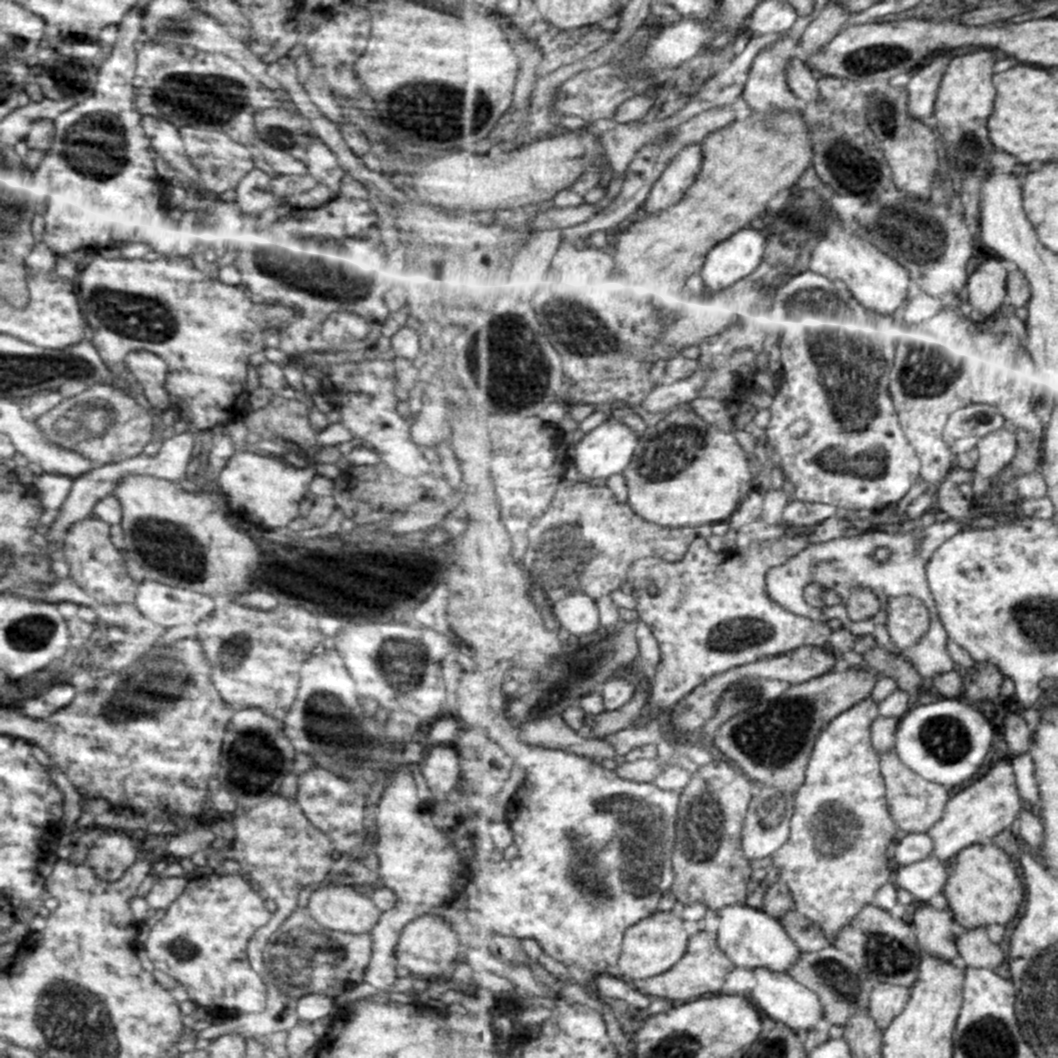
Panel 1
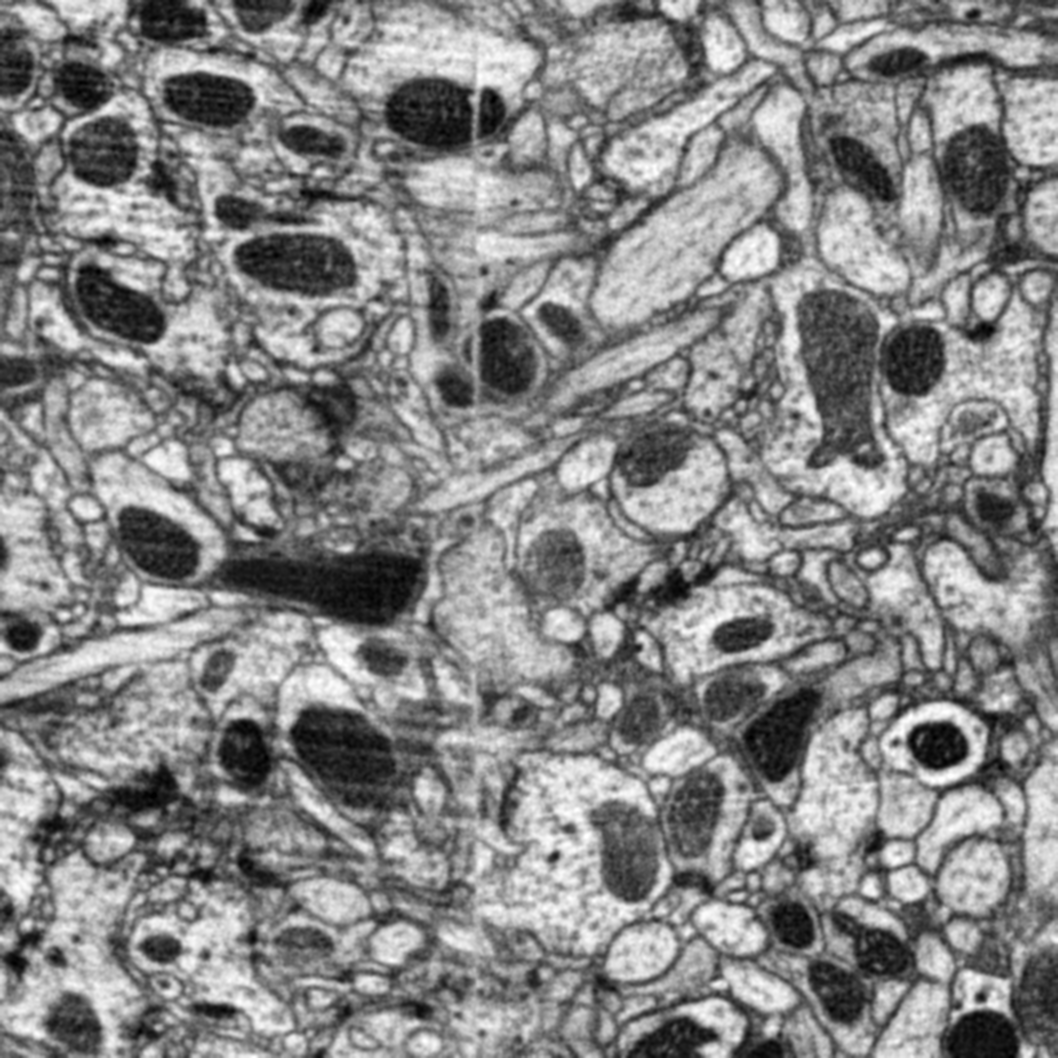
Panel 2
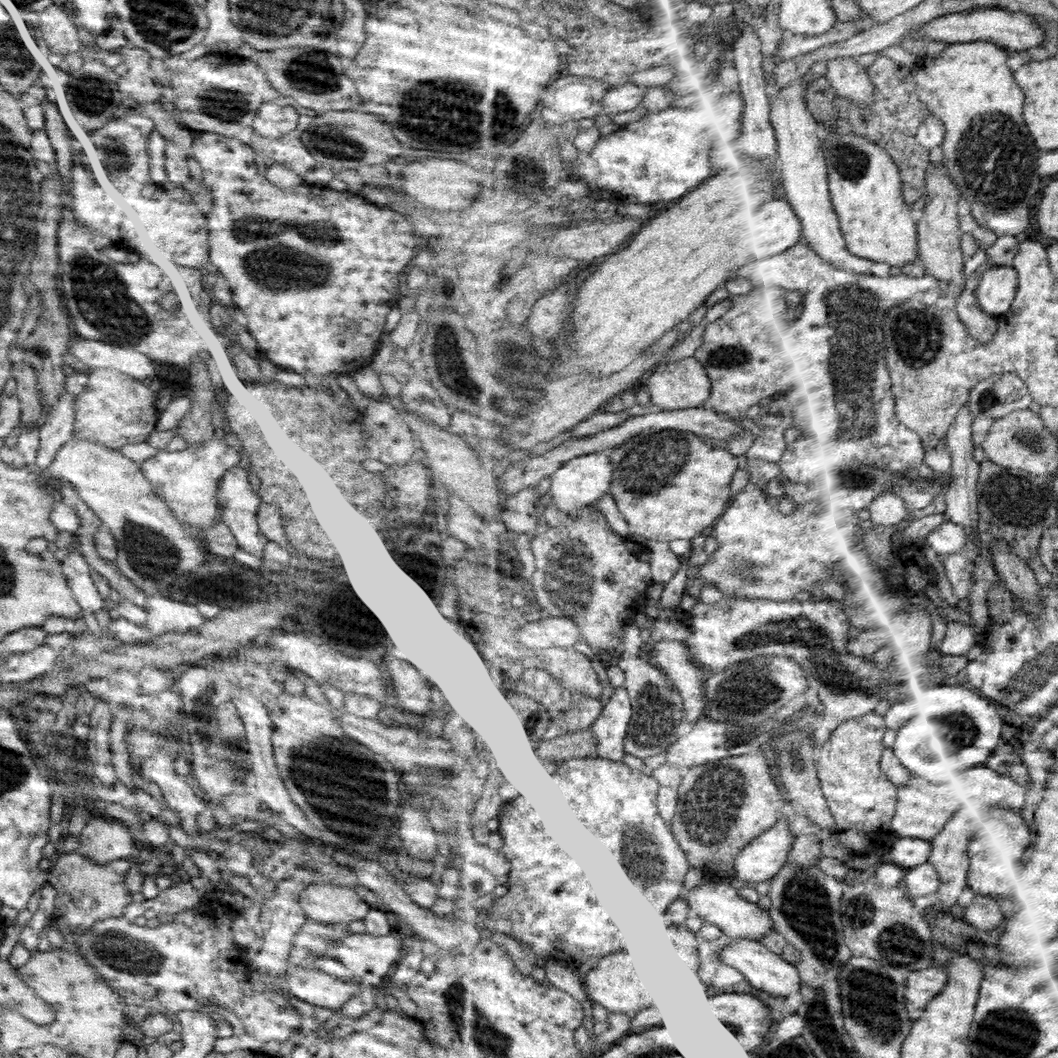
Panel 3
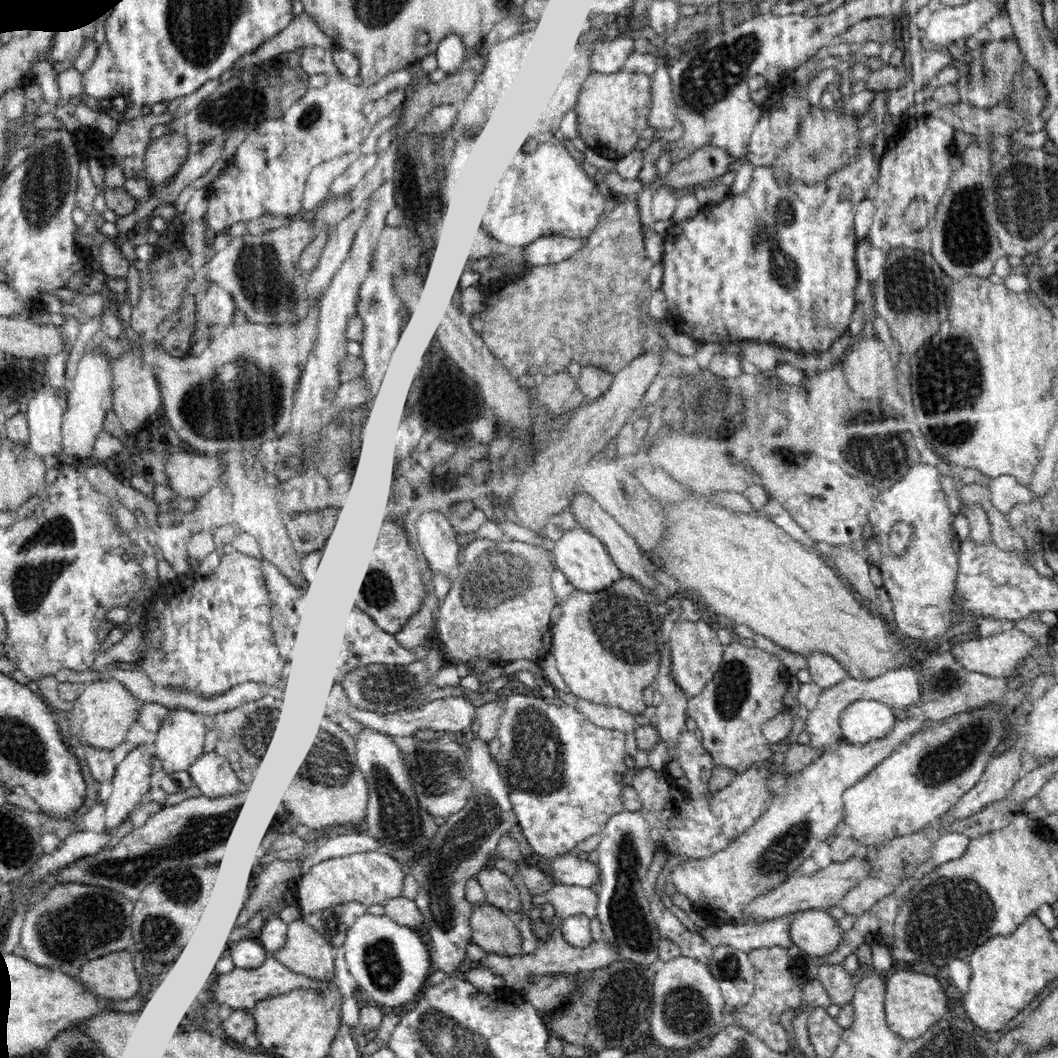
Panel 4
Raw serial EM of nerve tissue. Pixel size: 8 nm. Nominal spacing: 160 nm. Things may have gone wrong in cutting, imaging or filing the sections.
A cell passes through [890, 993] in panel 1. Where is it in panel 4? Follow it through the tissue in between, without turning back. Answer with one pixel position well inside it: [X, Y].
[113, 977]

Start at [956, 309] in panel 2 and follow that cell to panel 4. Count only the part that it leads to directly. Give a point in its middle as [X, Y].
[746, 938]

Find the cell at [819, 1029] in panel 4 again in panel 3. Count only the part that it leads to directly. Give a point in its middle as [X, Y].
[935, 362]

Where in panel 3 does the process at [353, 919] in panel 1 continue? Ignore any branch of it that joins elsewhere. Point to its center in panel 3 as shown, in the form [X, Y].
[324, 904]

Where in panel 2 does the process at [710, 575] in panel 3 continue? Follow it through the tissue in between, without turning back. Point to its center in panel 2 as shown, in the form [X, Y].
[754, 542]

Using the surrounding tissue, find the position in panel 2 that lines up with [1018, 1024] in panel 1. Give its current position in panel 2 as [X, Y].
[1011, 1023]

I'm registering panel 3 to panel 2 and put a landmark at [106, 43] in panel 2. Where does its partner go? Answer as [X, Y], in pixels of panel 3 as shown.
[111, 48]

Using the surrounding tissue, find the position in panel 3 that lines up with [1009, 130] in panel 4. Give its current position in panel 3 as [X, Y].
[213, 8]

